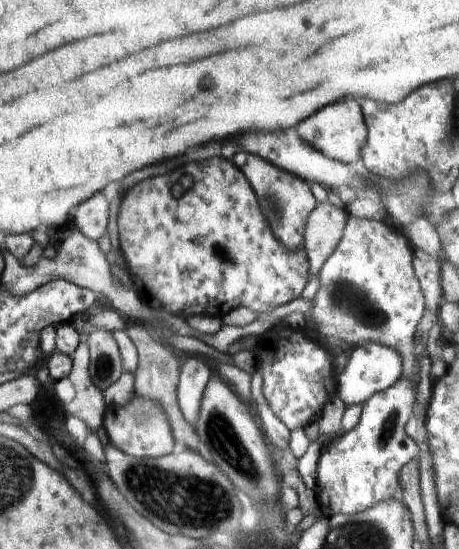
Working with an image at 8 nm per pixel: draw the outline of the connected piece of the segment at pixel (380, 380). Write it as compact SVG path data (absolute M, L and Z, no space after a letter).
M365 344L352 349L351 357L345 368L338 374L340 387L337 388L337 401L344 402L346 408L357 404L365 404L376 392L392 387L404 374L404 359L388 345Z

